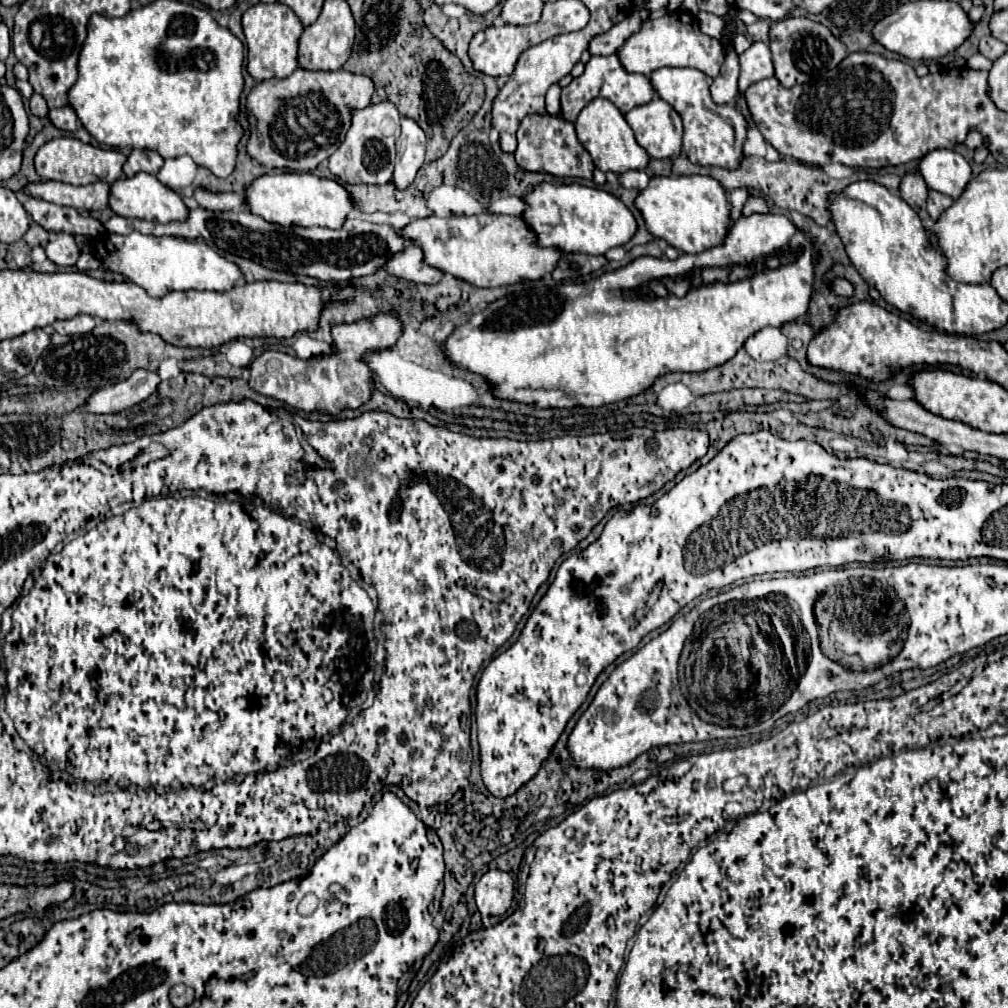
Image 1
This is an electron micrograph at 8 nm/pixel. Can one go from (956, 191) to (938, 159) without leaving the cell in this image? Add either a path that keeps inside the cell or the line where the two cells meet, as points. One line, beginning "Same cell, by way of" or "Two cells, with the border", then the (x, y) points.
Same cell, by way of (938, 182), (933, 169)

